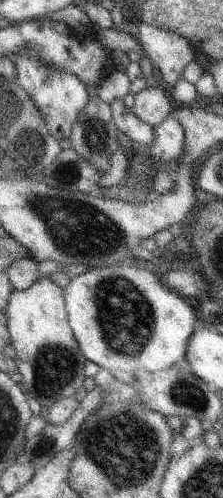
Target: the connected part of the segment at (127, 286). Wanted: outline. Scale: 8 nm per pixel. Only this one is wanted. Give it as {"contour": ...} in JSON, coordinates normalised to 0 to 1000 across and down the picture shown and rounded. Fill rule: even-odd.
{"contour":[[[574,526],[395,540],[314,562],[283,594],[309,651],[359,705],[395,725],[435,729],[453,739],[484,739],[502,749],[529,741],[713,747],[830,721],[839,693],[870,669],[870,608],[744,576],[641,530]]]}

